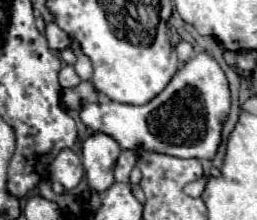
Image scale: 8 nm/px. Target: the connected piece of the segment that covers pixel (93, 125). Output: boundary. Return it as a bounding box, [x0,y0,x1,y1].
[81,52,231,158]

